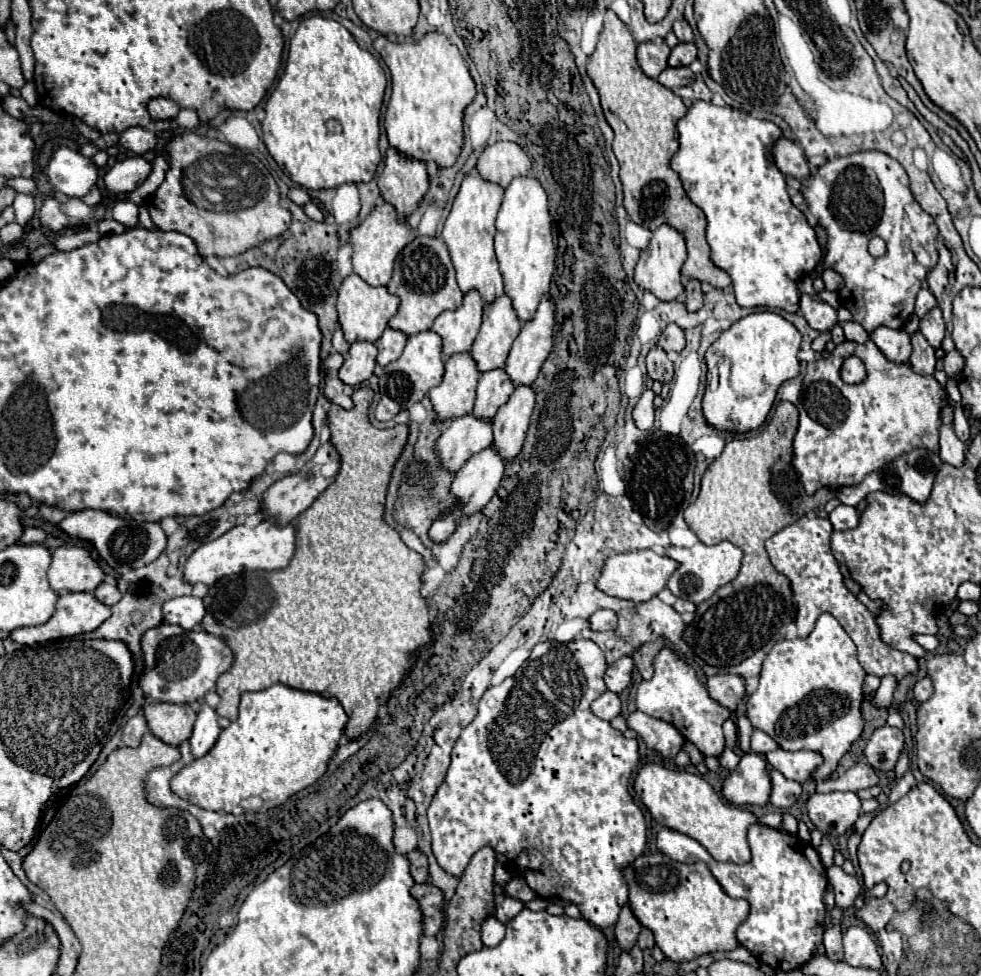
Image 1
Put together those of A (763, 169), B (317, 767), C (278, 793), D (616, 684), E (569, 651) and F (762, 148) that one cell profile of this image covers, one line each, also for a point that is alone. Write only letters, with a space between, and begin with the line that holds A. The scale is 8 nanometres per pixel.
A F
B C
D
E

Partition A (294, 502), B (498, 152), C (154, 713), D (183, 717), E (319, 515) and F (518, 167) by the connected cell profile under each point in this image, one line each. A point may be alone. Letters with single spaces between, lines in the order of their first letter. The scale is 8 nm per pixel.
A
B F
C D
E

